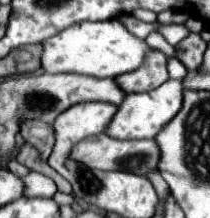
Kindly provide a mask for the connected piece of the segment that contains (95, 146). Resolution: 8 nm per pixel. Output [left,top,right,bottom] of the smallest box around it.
[69,134,159,174]

